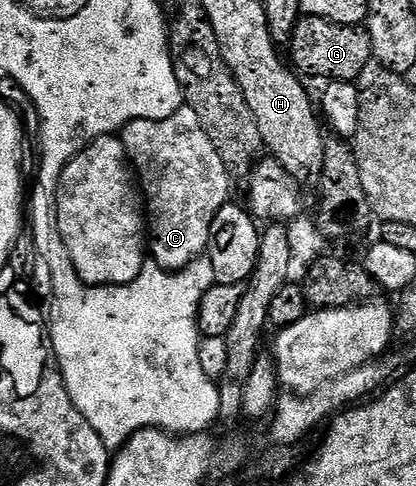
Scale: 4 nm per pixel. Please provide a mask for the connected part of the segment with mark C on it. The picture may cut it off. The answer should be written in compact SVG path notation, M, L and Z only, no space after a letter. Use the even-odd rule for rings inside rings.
M178 111L166 119L173 123L173 135L169 135L169 131L161 136L152 135L152 138L169 139L169 147L177 143L177 155L173 155L173 159L169 159L169 155L161 159L161 163L165 163L165 171L153 171L149 179L141 179L145 176L145 167L135 168L145 198L147 237L152 260L156 266L174 273L206 252L214 215L230 200L232 178L202 123L195 121L190 127L184 127L181 119ZM169 167L173 167L173 171L169 171ZM177 167L185 167L185 171L177 171ZM157 187L161 187L161 195L165 195L169 203L153 203ZM173 199L177 199L177 207L173 207Z

